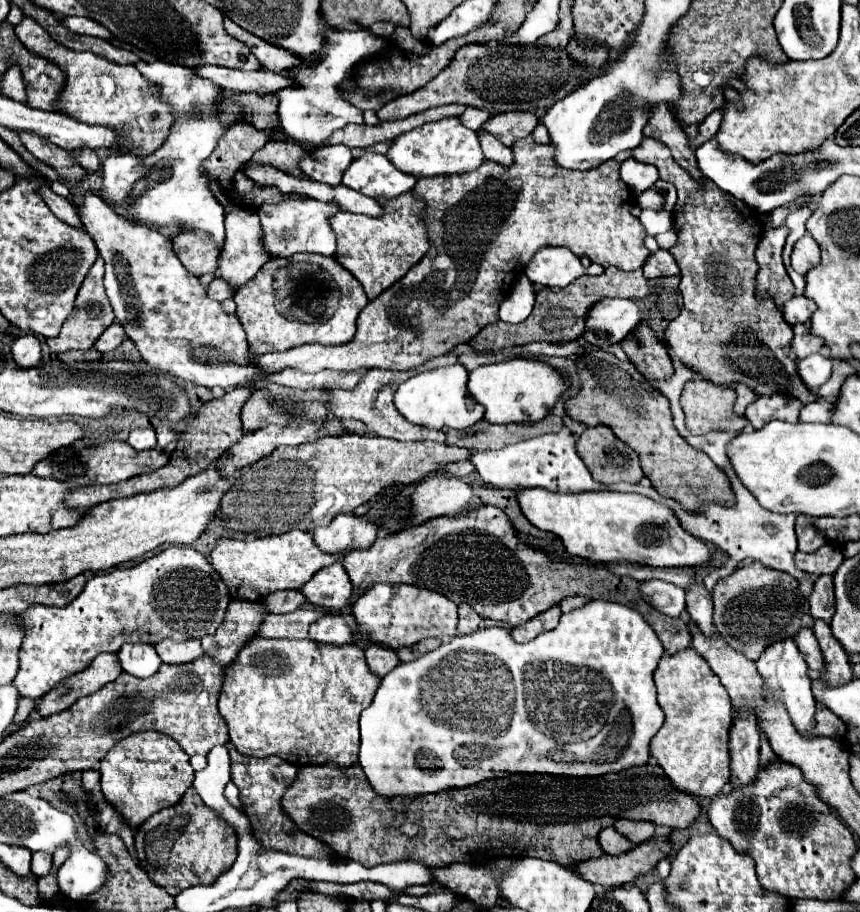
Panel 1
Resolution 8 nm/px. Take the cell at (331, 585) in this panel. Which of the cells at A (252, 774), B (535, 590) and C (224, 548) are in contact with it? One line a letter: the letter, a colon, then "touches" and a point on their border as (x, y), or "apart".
A: apart
B: touches (347, 573)
C: touches (318, 571)

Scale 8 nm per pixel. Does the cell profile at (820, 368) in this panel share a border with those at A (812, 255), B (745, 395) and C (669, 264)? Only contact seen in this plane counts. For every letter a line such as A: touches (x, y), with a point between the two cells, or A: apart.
A: apart
B: apart
C: apart

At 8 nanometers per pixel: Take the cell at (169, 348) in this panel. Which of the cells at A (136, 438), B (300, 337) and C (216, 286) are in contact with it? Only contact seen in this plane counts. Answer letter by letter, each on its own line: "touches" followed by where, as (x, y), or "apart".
A: apart
B: touches (245, 335)
C: touches (209, 297)

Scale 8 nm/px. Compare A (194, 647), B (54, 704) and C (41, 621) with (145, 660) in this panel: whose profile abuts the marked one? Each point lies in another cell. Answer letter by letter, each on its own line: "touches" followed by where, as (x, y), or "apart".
A: touches (157, 653)
B: touches (119, 661)
C: touches (134, 642)

